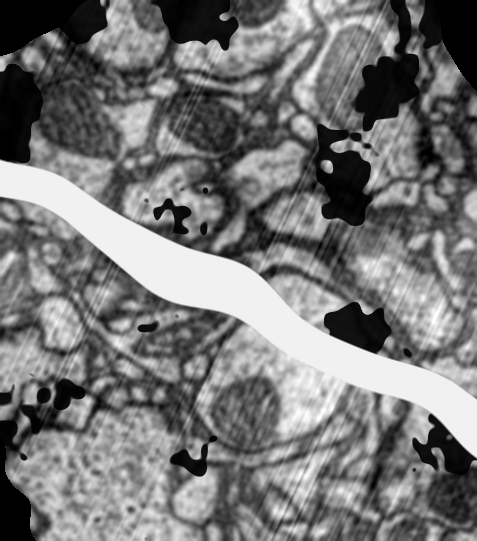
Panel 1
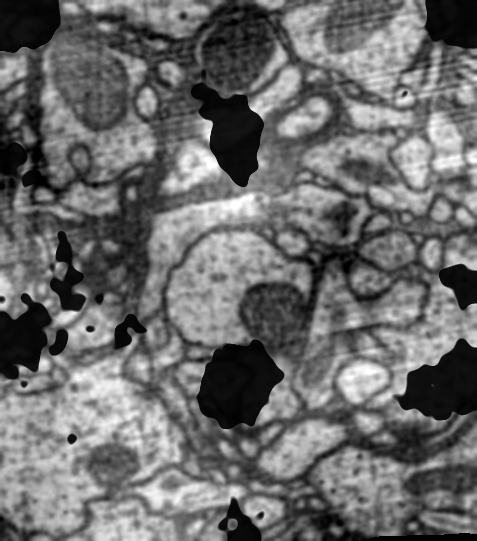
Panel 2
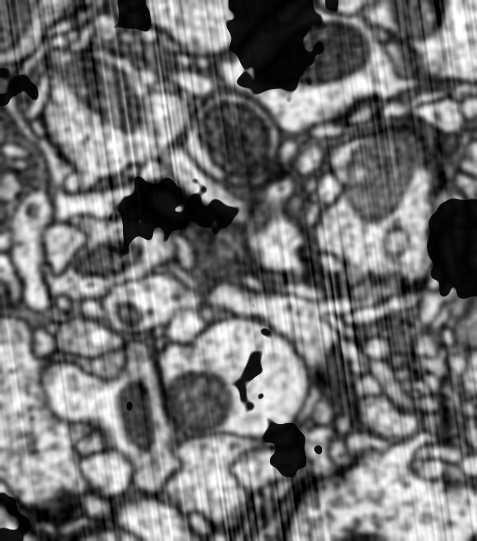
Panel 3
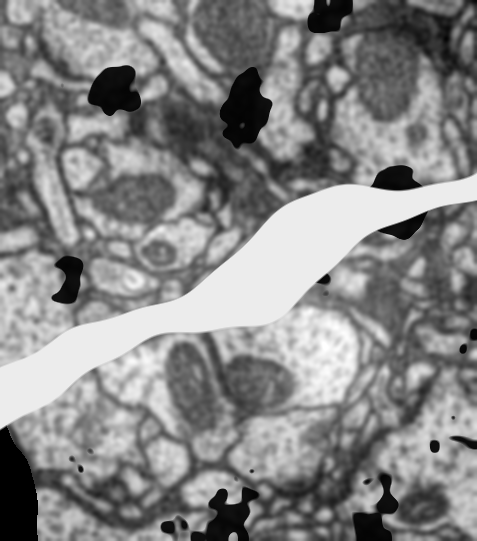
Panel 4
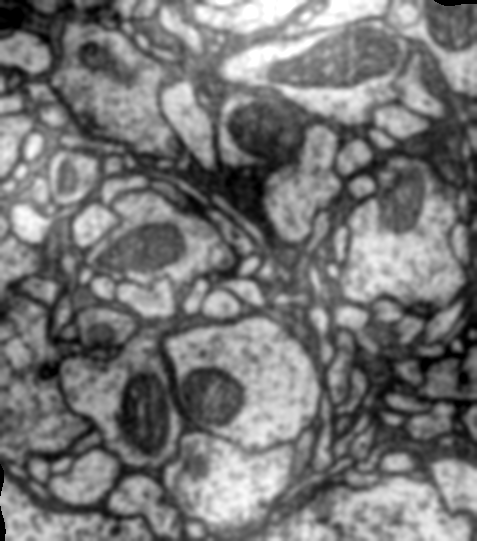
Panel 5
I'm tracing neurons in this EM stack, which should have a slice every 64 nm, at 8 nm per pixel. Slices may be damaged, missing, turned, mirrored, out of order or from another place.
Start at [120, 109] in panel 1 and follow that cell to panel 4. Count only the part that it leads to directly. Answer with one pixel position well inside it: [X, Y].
[88, 15]

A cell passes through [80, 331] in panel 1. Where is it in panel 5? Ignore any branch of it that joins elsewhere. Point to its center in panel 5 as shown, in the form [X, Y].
[89, 226]

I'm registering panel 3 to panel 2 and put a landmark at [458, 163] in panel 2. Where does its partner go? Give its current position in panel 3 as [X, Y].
[15, 250]

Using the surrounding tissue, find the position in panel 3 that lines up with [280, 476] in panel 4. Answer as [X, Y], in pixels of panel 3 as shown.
[212, 516]

